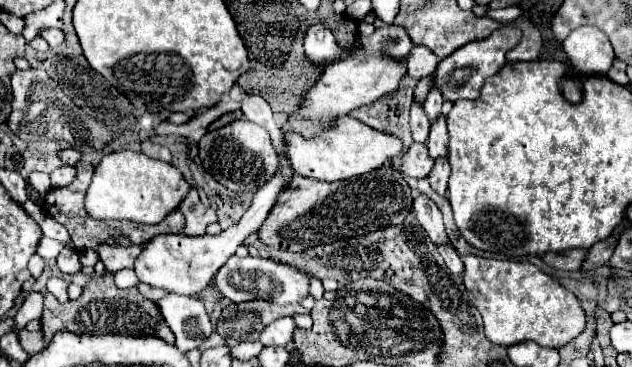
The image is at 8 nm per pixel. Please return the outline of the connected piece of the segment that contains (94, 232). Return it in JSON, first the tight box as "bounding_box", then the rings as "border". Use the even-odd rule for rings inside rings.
{"bounding_box":[45,161,185,249],"border":[[[79,161],[77,165],[77,177],[71,185],[67,187],[59,187],[59,189],[51,189],[49,195],[45,197],[45,207],[47,207],[47,213],[57,221],[61,223],[67,231],[69,231],[69,237],[75,245],[75,249],[95,249],[97,245],[101,243],[109,243],[109,245],[127,245],[127,243],[135,243],[135,245],[145,245],[149,243],[153,237],[157,235],[163,235],[163,233],[183,233],[183,227],[185,227],[185,217],[181,211],[173,211],[169,217],[165,217],[161,223],[157,225],[139,225],[139,223],[133,223],[133,221],[97,221],[93,217],[87,217],[85,209],[83,209],[83,191],[87,191],[87,185],[91,183],[91,177],[93,177],[93,171],[95,171],[95,165],[87,163],[87,161]]]}

